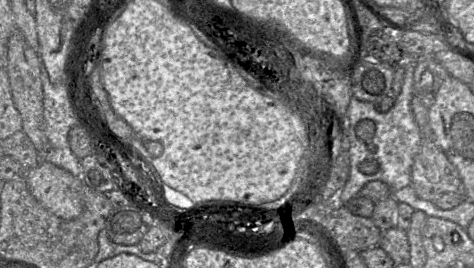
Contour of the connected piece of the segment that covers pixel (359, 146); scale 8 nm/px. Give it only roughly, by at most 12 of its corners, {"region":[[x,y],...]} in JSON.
{"region":[[418,58],[389,111],[351,97],[346,204],[371,181],[411,184],[422,145],[411,110]]}

